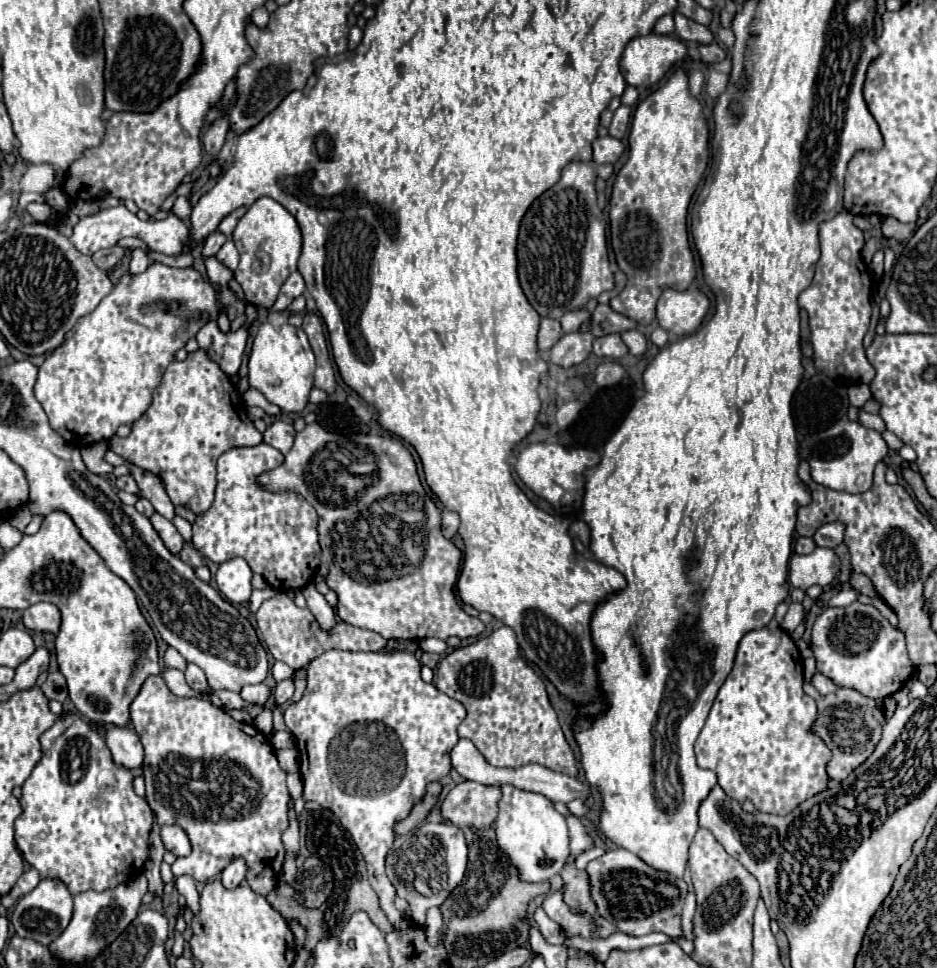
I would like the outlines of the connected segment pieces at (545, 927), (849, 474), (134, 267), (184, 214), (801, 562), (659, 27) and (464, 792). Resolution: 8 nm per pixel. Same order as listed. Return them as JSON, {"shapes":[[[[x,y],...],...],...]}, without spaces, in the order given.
{"shapes":[[[[537,909],[537,913],[535,913],[533,917],[535,917],[535,921],[539,923],[541,933],[543,933],[543,937],[545,937],[549,943],[563,943],[563,941],[565,941],[565,935],[563,935],[561,927],[559,927],[555,921],[551,921],[551,919],[545,915],[543,909]]],[[[839,421],[831,427],[805,435],[799,441],[799,457],[809,463],[811,477],[815,483],[845,491],[845,493],[865,493],[873,481],[873,469],[887,455],[887,443],[881,433],[863,427],[857,421]]],[[[133,249],[129,257],[129,273],[143,273],[149,267],[149,257],[143,249]]],[[[177,197],[175,199],[175,203],[173,203],[173,209],[171,209],[179,219],[183,219],[183,221],[187,221],[189,219],[189,213],[191,213],[191,205],[189,205],[189,201],[187,201],[187,197]]],[[[815,547],[809,555],[791,555],[789,583],[807,591],[811,585],[829,585],[839,573],[839,557],[833,549]]],[[[663,15],[657,23],[655,23],[655,33],[661,33],[661,35],[671,35],[675,31],[673,27],[673,15]]],[[[465,781],[449,791],[441,803],[441,815],[459,827],[471,845],[477,835],[475,829],[485,829],[497,819],[499,787],[485,787],[475,781]]]]}

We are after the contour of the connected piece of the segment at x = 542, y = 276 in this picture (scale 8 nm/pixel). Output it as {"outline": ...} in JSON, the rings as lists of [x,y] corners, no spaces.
{"outline":[[[569,163],[563,169],[563,179],[559,179],[551,189],[547,189],[525,213],[521,221],[519,241],[517,241],[517,261],[519,261],[519,281],[523,293],[531,307],[541,317],[561,319],[565,311],[585,305],[591,297],[599,297],[603,291],[615,287],[613,273],[609,269],[607,239],[605,239],[605,219],[597,207],[595,197],[595,171],[589,163]]]}

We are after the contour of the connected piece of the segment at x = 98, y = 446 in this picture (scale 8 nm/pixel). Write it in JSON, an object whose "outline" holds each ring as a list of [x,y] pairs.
{"outline":[[[99,441],[99,443],[93,443],[93,445],[81,449],[83,461],[85,461],[85,465],[87,465],[89,471],[93,471],[93,473],[111,473],[113,471],[113,465],[109,465],[103,459],[105,449],[107,449],[105,441]]]}

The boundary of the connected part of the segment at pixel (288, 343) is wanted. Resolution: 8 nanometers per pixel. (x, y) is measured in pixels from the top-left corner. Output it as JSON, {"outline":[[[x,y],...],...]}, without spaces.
{"outline":[[[263,323],[259,327],[249,355],[249,385],[261,391],[267,401],[279,405],[281,411],[301,413],[309,401],[313,373],[315,373],[315,355],[303,329],[297,329],[289,323],[279,327]]]}

